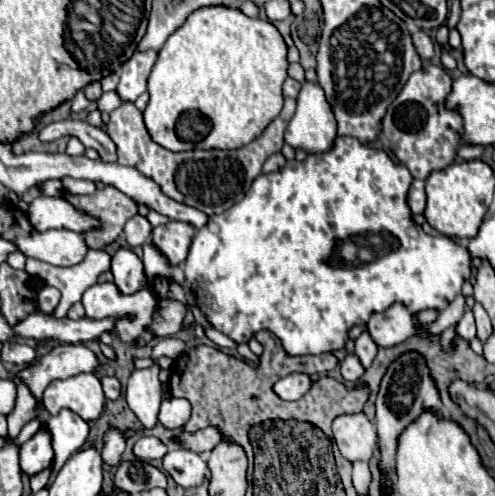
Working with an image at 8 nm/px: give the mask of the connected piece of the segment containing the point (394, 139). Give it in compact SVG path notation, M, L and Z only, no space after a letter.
M429 64L417 72L413 72L399 92L399 96L387 108L381 128L383 136L389 142L393 154L409 168L413 178L425 180L433 170L441 170L455 160L455 150L461 146L463 120L457 112L445 110L445 96L451 92L449 74Z

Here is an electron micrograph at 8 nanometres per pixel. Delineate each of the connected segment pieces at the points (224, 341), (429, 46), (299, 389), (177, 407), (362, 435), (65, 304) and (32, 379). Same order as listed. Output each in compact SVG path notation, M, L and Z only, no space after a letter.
M209 326L205 329L206 336L212 340L217 346L222 348L237 348L237 344L233 342L228 336L225 336L222 332L215 329L213 326Z
M415 32L413 34L413 44L417 48L417 54L423 58L423 60L431 60L435 50L433 50L433 40L425 34L425 32Z
M289 374L281 378L273 390L283 400L299 400L311 388L311 380L307 374Z
M165 398L161 402L161 410L159 410L159 422L169 428L169 430L177 430L183 428L187 424L191 416L191 404L185 398Z
M363 412L341 414L333 420L333 440L349 462L369 462L377 446L377 432Z
M89 250L85 260L71 268L55 268L47 262L27 258L25 270L31 276L43 278L49 286L59 288L61 302L49 316L67 316L67 310L81 300L83 292L97 282L97 278L111 268L111 256L103 250Z
M59 344L51 348L37 366L19 372L19 378L27 382L29 390L41 398L47 384L55 378L71 378L81 372L95 374L101 362L93 350L85 344Z

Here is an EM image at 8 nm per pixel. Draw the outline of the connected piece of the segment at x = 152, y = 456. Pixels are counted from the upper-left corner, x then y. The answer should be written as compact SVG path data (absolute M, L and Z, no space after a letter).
M143 436L143 438L139 438L139 440L135 442L133 454L135 454L139 460L143 460L143 462L159 460L159 458L163 458L163 456L167 454L167 446L165 446L161 440L153 438L153 436Z

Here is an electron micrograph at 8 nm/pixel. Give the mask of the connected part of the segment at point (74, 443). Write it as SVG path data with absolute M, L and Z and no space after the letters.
M63 408L59 414L43 414L41 428L51 432L51 446L55 452L55 464L51 470L51 478L59 474L59 468L67 462L71 454L75 454L89 436L89 424L77 416L75 412Z

